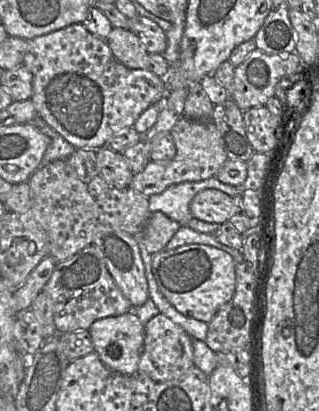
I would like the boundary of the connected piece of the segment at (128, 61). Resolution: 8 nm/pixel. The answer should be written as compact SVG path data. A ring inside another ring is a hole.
M113 27L105 40L114 57L124 66L147 69L148 53L130 30Z

